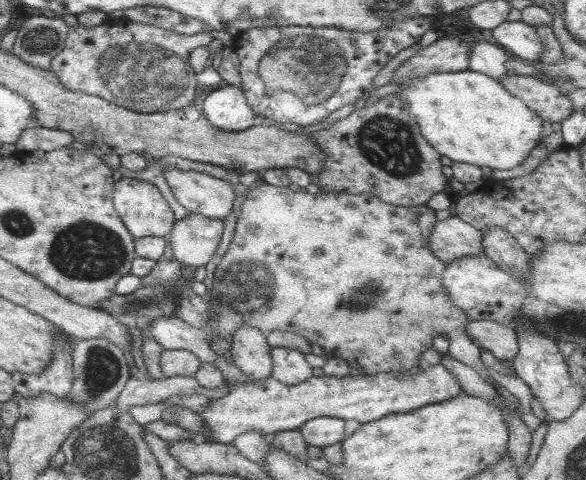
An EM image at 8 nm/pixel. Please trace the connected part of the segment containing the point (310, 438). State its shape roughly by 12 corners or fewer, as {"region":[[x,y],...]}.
{"region":[[317,417],[298,430],[307,445],[324,448],[346,437],[345,420]]}

